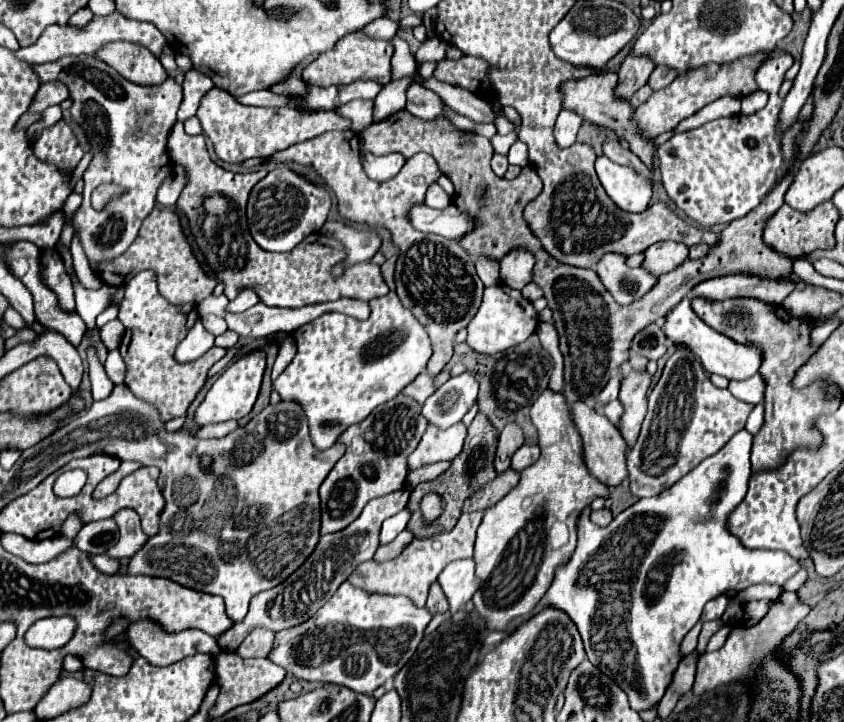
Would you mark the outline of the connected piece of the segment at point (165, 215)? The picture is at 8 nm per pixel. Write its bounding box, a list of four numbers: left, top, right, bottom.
[93,207,217,305]

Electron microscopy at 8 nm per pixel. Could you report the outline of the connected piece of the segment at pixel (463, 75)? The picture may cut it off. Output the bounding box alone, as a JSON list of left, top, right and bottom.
[433,55,491,93]

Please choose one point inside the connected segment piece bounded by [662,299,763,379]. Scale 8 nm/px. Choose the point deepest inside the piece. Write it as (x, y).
(719, 354)

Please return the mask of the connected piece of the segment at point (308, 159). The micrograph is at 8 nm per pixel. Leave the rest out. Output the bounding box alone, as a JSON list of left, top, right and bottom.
[267,129,483,375]

